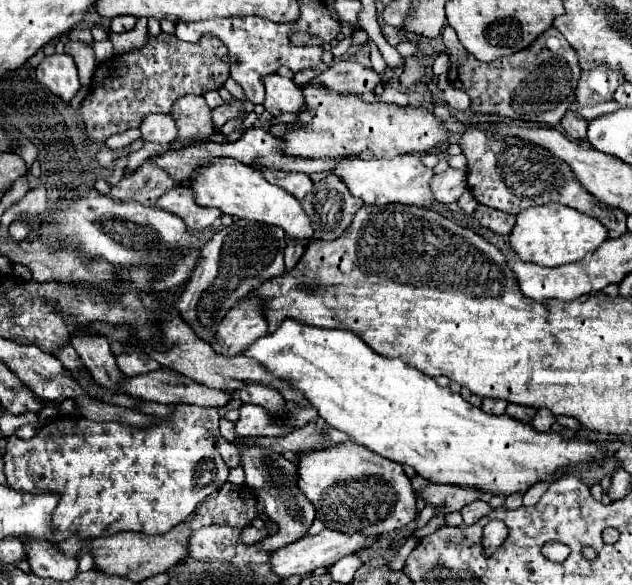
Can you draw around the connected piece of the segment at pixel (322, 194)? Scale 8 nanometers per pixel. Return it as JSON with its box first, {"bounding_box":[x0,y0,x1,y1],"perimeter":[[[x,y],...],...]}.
{"bounding_box":[302,176,364,240],"perimeter":[[[326,176],[316,182],[304,198],[302,208],[314,228],[314,240],[336,240],[350,226],[354,214],[364,202],[350,196],[346,184],[336,176]]]}

